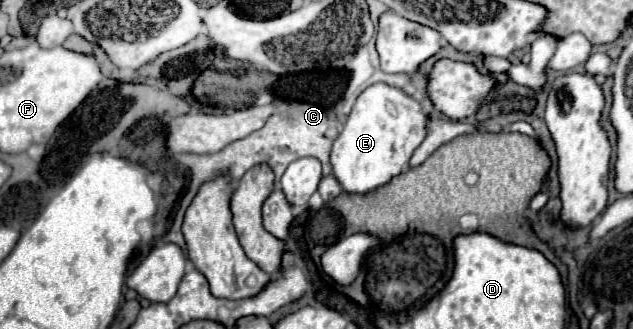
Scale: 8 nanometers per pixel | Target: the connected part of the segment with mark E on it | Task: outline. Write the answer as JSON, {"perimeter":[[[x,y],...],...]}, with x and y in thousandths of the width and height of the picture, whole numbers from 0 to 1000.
{"perimeter":[[[589,255],[564,298],[523,456],[526,535],[542,584],[580,590],[640,517],[652,456],[671,419],[671,353],[665,353],[665,328],[671,328],[668,310],[611,255]]]}

